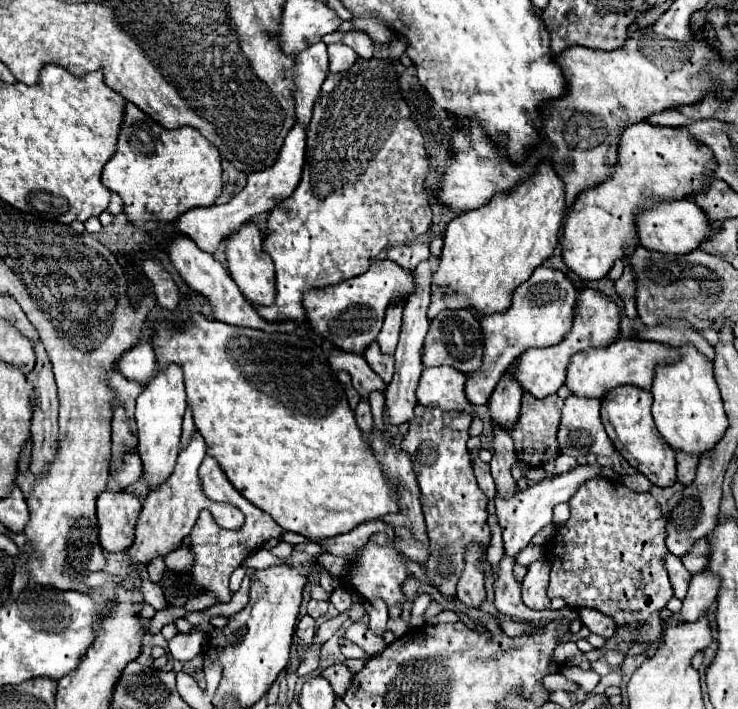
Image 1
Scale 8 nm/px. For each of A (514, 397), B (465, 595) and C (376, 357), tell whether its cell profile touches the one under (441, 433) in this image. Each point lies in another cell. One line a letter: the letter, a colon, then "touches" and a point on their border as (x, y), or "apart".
A: apart
B: touches (464, 563)
C: apart

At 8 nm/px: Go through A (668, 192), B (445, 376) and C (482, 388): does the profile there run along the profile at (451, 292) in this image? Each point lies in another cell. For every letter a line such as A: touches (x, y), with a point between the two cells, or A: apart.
A: touches (562, 225)
B: apart
C: touches (511, 294)

